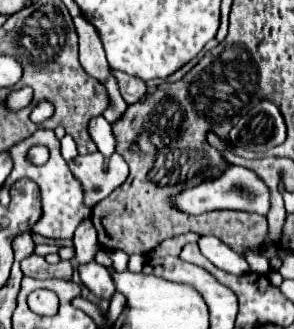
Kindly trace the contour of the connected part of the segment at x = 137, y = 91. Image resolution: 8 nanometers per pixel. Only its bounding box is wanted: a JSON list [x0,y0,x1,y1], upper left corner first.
[112,70,146,104]

